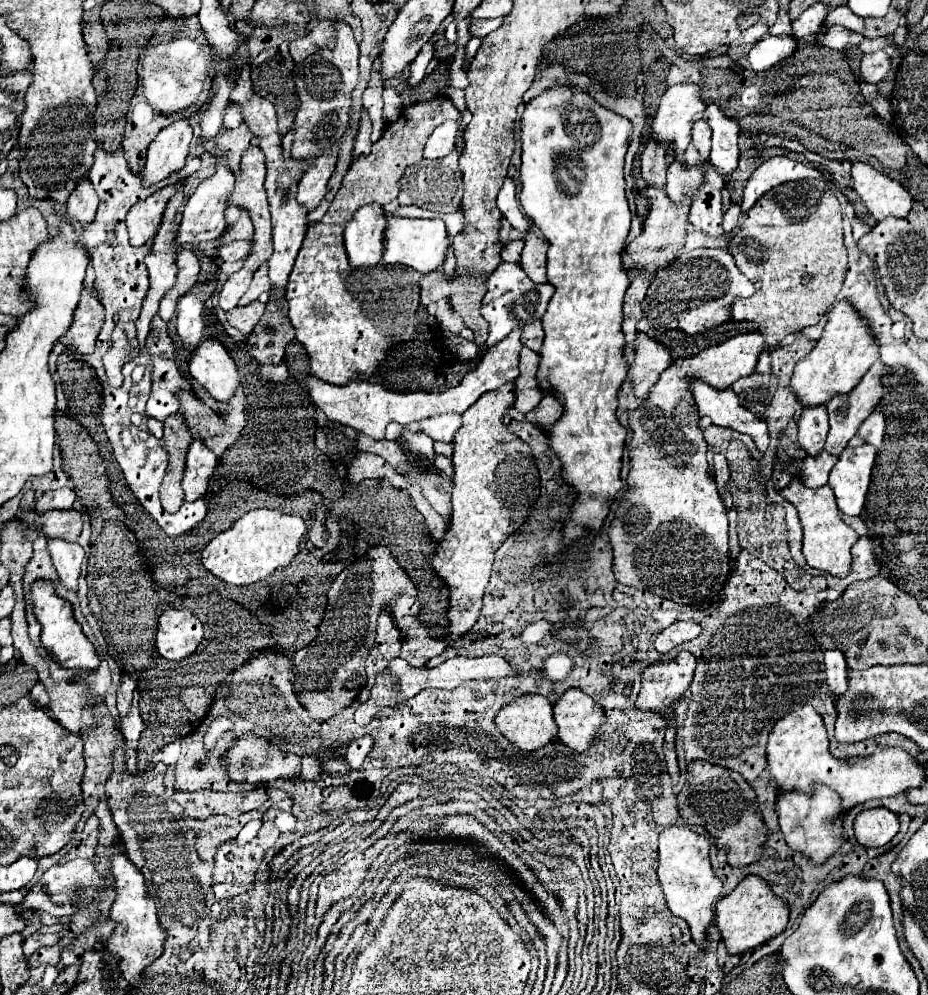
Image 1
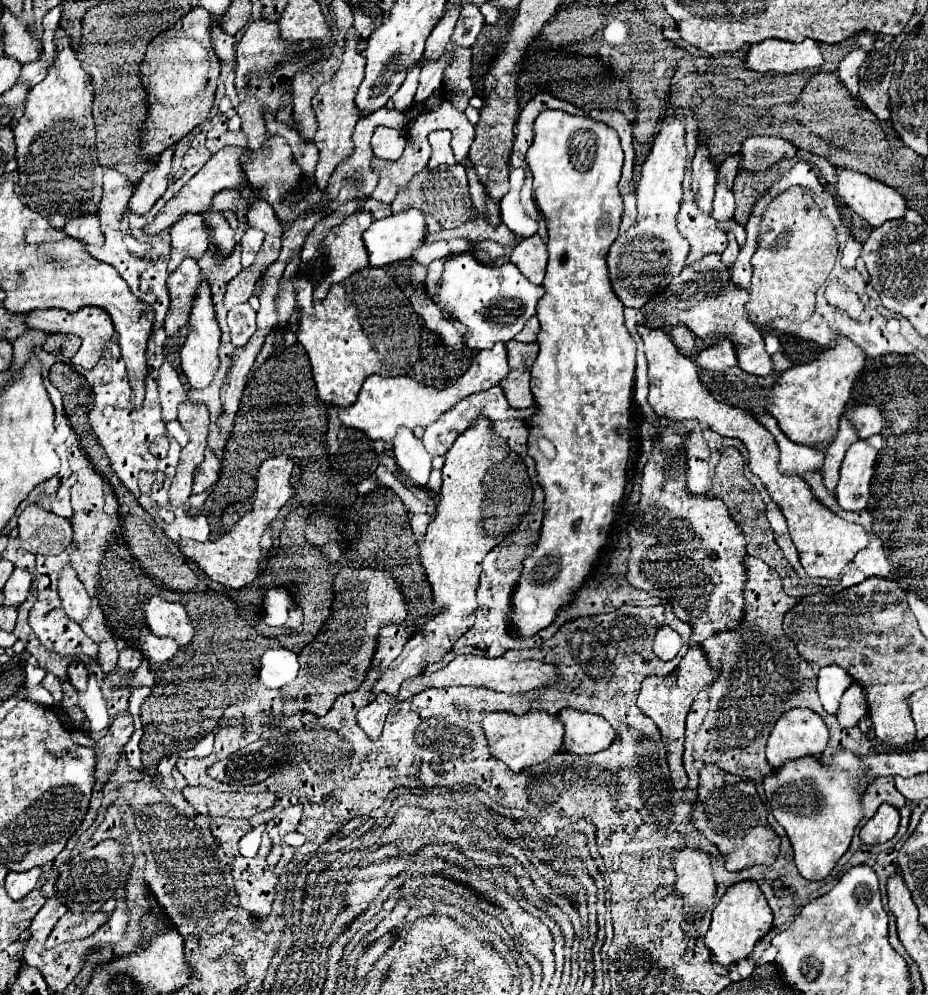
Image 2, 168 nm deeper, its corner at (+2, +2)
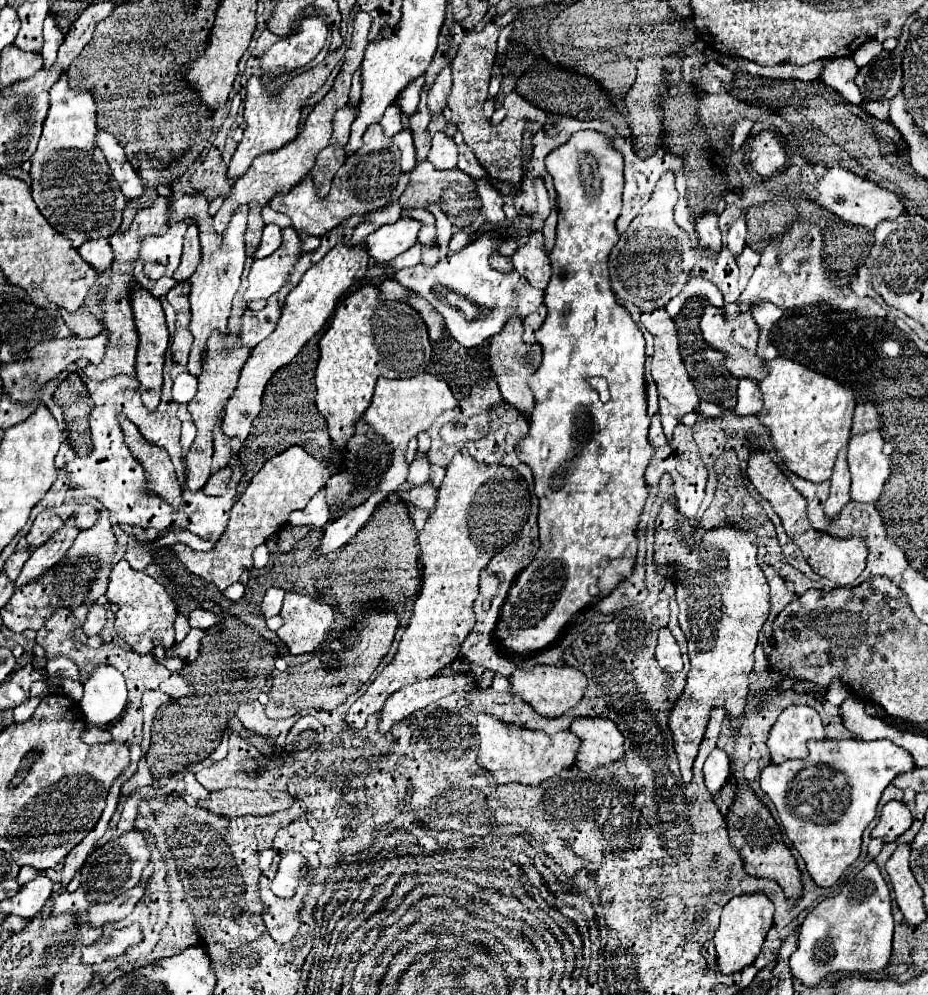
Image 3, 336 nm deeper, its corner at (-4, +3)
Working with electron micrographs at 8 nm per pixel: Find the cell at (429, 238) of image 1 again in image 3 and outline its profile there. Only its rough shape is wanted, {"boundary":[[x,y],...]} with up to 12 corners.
{"boundary":[[403,215],[367,237],[367,253],[391,261],[417,243],[419,221]]}

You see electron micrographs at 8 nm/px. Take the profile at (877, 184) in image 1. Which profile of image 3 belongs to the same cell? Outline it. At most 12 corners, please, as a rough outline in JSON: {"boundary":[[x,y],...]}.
{"boundary":[[831,167],[815,181],[817,205],[875,229],[905,213],[889,189]]}

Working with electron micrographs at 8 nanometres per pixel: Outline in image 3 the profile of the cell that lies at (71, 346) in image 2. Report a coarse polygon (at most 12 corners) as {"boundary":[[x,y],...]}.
{"boundary":[[85,305],[63,321],[79,337],[95,337],[103,325]]}

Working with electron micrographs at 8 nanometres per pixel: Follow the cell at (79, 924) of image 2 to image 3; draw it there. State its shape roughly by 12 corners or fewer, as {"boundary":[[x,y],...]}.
{"boundary":[[139,881],[111,903],[91,905],[91,927],[103,927],[127,917],[147,887]]}

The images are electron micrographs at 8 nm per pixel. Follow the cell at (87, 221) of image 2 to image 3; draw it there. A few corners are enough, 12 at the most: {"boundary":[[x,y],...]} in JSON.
{"boundary":[[107,239],[87,241],[79,255],[97,273],[113,263]]}

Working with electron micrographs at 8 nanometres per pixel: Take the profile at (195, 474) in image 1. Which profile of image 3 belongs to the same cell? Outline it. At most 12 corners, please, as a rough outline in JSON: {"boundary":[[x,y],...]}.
{"boundary":[[231,469],[209,477],[205,495],[225,495]]}

